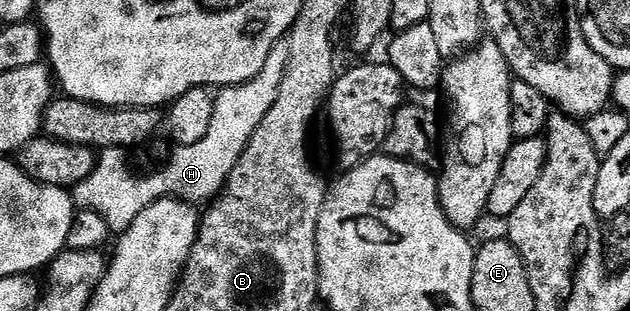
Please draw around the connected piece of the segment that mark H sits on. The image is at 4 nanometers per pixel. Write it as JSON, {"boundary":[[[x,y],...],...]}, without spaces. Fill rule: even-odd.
{"boundary":[[[284,42],[276,43],[267,57],[267,65],[263,65],[263,69],[251,77],[251,81],[234,87],[222,87],[216,92],[207,135],[190,147],[178,146],[165,167],[150,175],[136,175],[125,156],[128,154],[122,148],[104,148],[97,155],[97,164],[93,166],[92,173],[71,189],[74,204],[86,211],[99,213],[99,217],[107,221],[110,232],[120,233],[157,199],[184,199],[186,203],[201,205],[220,195],[222,187],[229,180],[231,169],[235,169],[239,157],[243,157],[243,149],[247,149],[255,129],[259,129],[259,121],[263,121],[263,117],[267,117],[267,109],[275,105],[275,97],[279,97],[279,85],[288,64],[288,46]]]}

